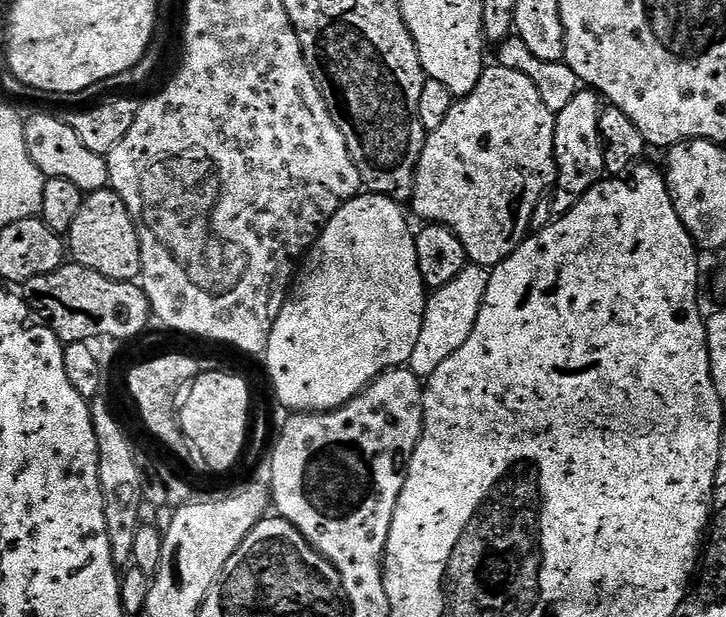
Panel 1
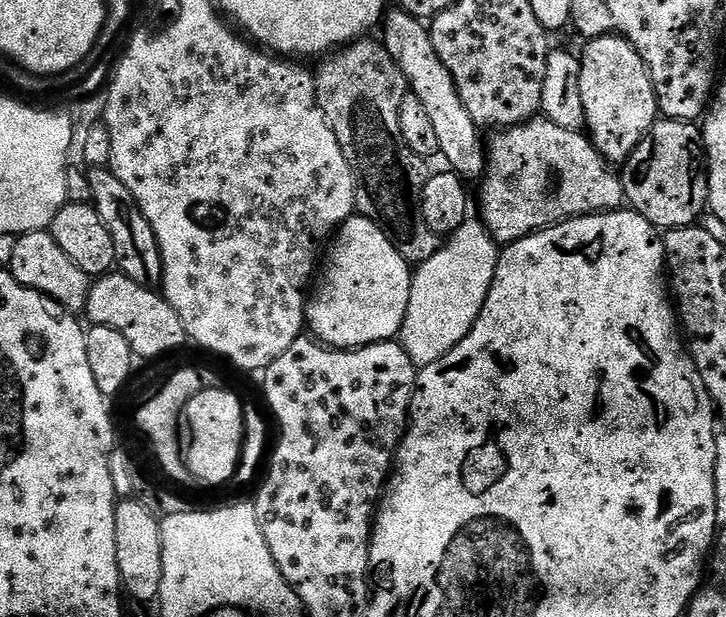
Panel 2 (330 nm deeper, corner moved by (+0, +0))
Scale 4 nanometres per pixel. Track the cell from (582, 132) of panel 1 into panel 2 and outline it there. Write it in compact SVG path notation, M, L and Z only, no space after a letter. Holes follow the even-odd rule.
M594 36L579 53L584 128L592 144L609 165L622 166L658 119L656 88L638 50L622 36Z

